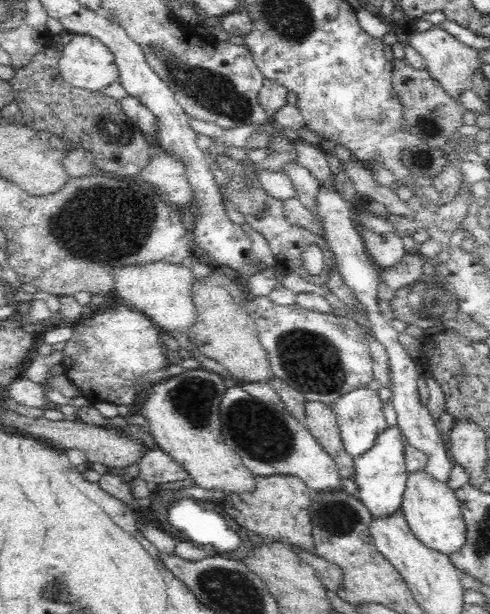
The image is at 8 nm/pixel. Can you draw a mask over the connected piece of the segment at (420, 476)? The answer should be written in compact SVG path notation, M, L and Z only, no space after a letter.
M424 471L410 472L401 507L411 533L423 546L450 556L465 543L466 529L455 491Z

